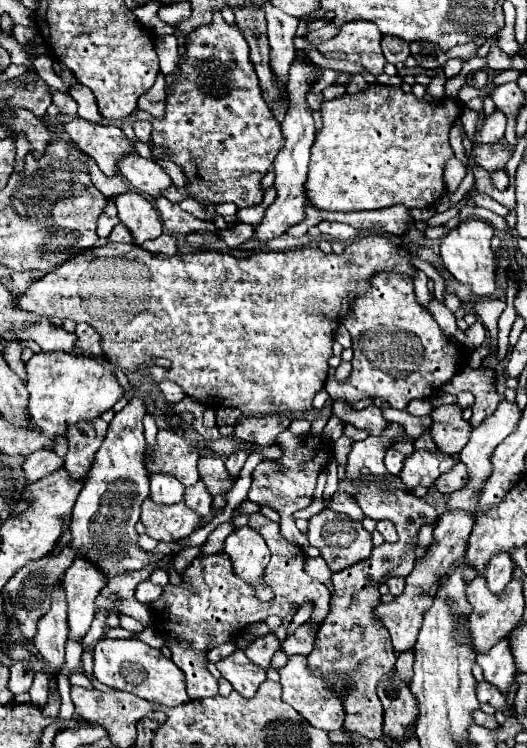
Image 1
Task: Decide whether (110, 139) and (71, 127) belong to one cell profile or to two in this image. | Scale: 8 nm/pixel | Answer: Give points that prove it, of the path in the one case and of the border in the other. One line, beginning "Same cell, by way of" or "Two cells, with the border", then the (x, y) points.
Same cell, by way of (91, 134)

